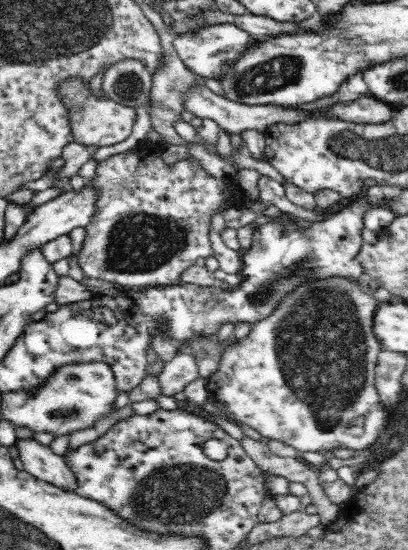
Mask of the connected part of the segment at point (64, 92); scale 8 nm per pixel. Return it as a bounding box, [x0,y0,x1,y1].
[59,79,135,147]

